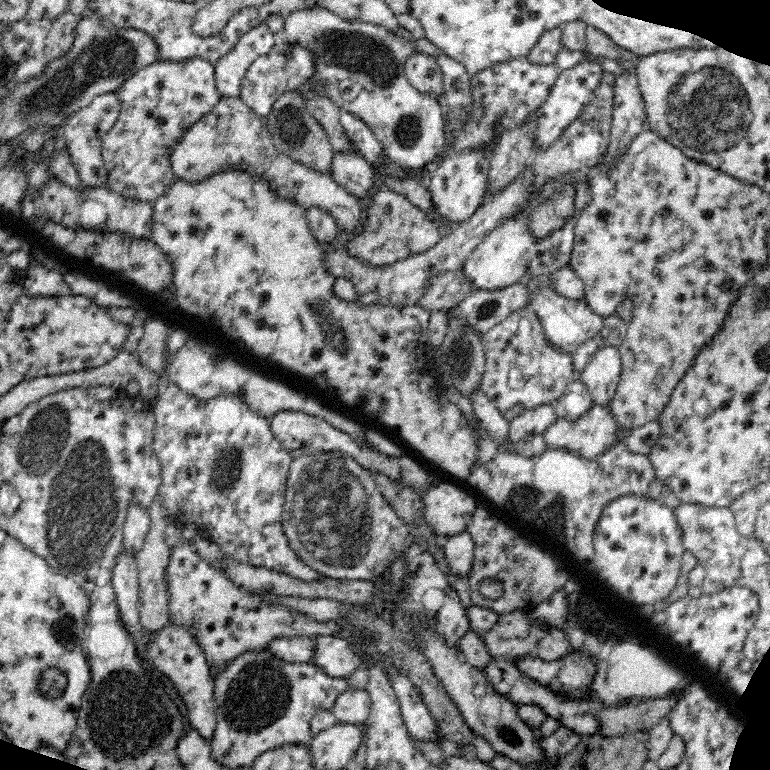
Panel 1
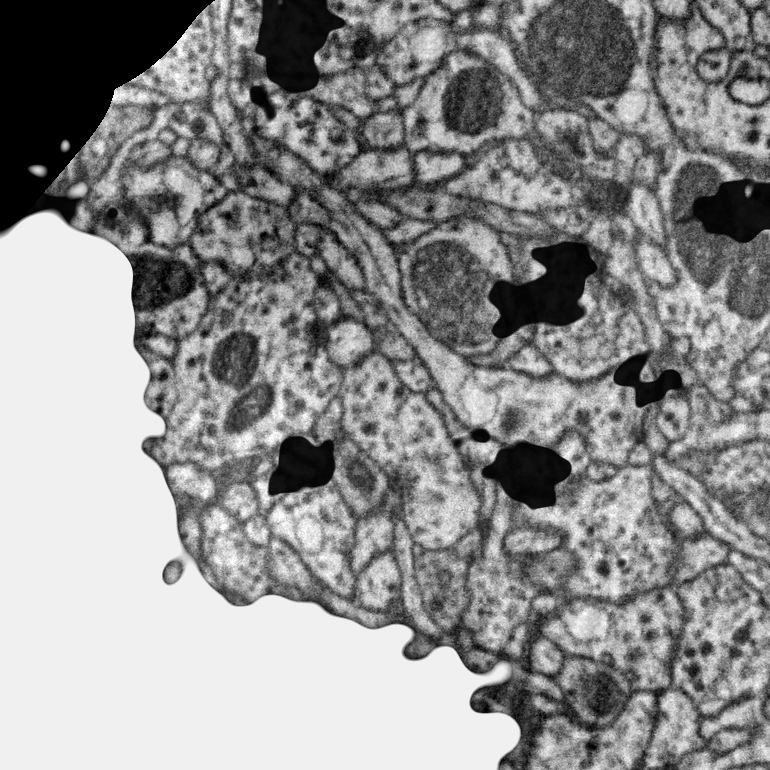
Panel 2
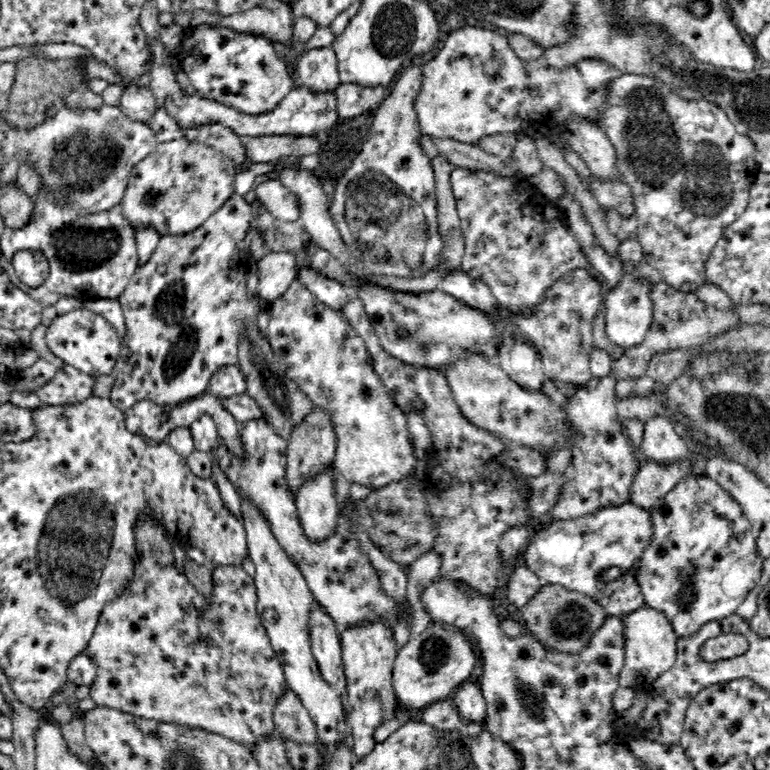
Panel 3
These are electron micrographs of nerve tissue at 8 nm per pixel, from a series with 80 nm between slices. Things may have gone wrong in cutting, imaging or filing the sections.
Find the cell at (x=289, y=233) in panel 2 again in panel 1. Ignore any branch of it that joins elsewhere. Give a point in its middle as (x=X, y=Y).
(x=515, y=634)

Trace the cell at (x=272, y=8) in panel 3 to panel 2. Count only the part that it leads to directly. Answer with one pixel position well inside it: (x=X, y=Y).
(x=346, y=89)

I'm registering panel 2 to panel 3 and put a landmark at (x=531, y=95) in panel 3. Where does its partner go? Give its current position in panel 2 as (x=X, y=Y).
(x=608, y=173)

